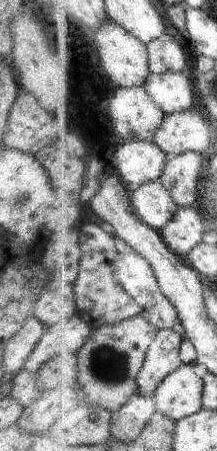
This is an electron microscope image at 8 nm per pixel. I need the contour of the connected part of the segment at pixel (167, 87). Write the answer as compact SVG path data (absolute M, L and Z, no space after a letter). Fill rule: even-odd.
M185 72L151 73L146 88L167 114L193 110L197 101L195 87Z

